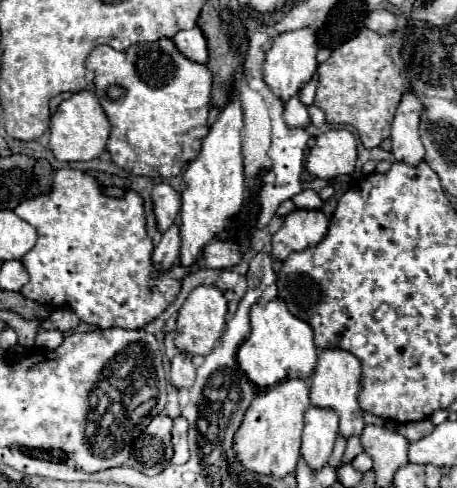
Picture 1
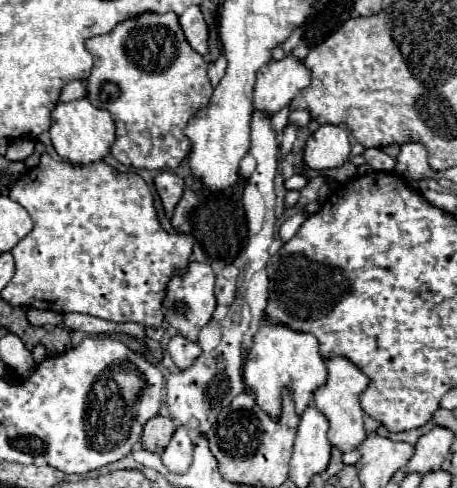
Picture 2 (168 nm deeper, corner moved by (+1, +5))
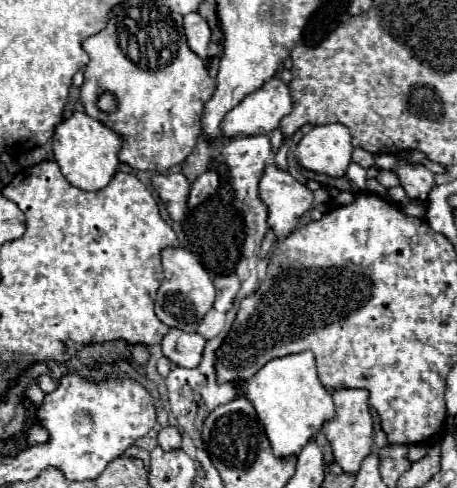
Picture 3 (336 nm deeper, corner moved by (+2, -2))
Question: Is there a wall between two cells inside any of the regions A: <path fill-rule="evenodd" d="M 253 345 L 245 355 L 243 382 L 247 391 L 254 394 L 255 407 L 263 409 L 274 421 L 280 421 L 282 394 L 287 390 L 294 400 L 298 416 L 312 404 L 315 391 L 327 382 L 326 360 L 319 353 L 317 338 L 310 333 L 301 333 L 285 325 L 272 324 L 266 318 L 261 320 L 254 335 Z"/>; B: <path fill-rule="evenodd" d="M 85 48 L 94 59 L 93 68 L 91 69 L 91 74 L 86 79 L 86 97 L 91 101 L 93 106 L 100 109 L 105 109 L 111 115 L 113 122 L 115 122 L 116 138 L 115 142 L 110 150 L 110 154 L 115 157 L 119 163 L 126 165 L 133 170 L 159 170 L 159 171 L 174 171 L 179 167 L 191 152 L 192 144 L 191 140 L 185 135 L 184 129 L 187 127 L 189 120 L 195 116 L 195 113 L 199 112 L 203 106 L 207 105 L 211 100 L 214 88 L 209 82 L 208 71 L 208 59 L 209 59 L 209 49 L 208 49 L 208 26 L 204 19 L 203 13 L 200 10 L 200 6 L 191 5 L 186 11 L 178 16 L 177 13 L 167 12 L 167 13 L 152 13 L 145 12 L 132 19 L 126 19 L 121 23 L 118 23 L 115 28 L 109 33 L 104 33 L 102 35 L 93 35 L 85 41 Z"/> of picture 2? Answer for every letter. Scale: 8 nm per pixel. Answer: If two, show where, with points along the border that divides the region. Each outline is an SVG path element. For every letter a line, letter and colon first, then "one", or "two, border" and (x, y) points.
A: one
B: two, border (179, 16), (178, 23), (186, 40), (207, 59)

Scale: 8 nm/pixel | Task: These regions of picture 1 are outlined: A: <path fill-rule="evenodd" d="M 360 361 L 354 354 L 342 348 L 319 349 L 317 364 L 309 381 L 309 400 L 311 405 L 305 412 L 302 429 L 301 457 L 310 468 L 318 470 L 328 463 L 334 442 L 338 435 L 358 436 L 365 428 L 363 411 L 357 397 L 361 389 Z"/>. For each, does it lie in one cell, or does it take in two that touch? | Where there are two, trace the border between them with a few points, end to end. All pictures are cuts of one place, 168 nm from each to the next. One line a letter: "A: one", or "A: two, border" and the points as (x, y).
A: two, border (311, 405), (330, 408), (337, 415), (339, 434)

